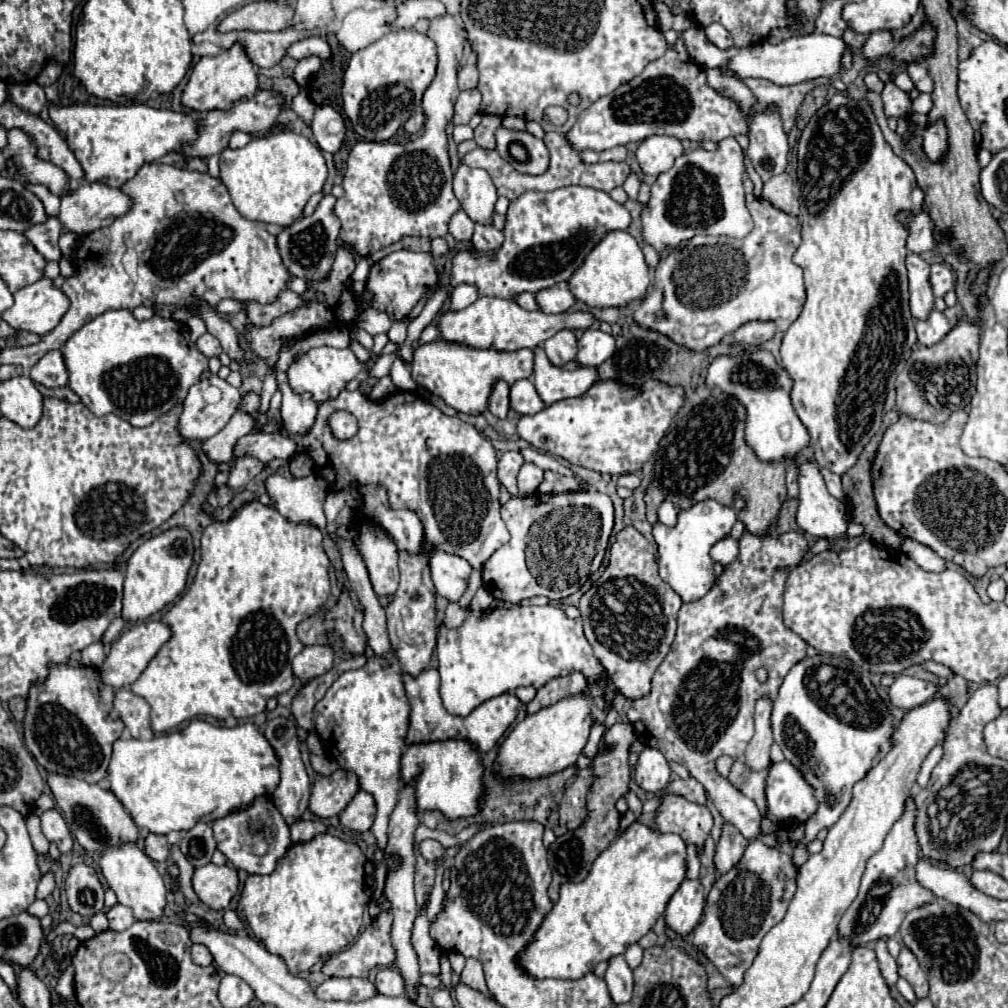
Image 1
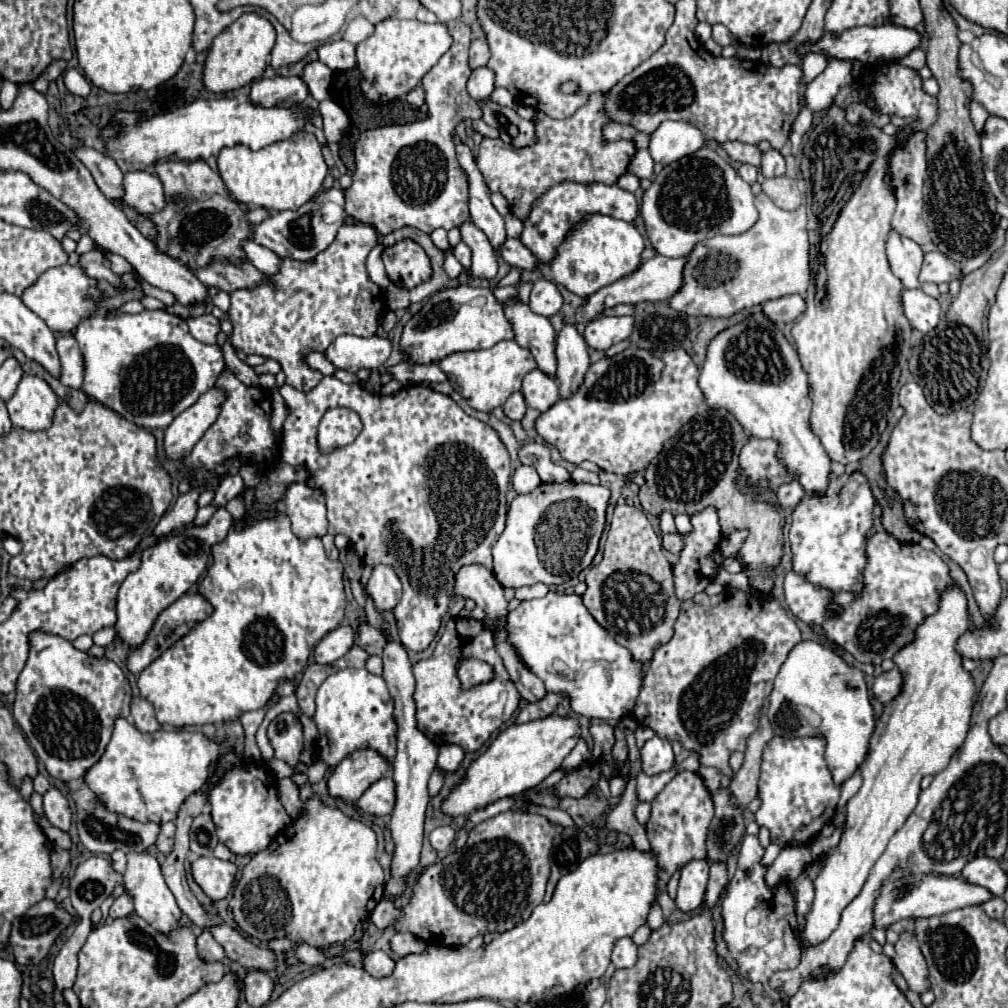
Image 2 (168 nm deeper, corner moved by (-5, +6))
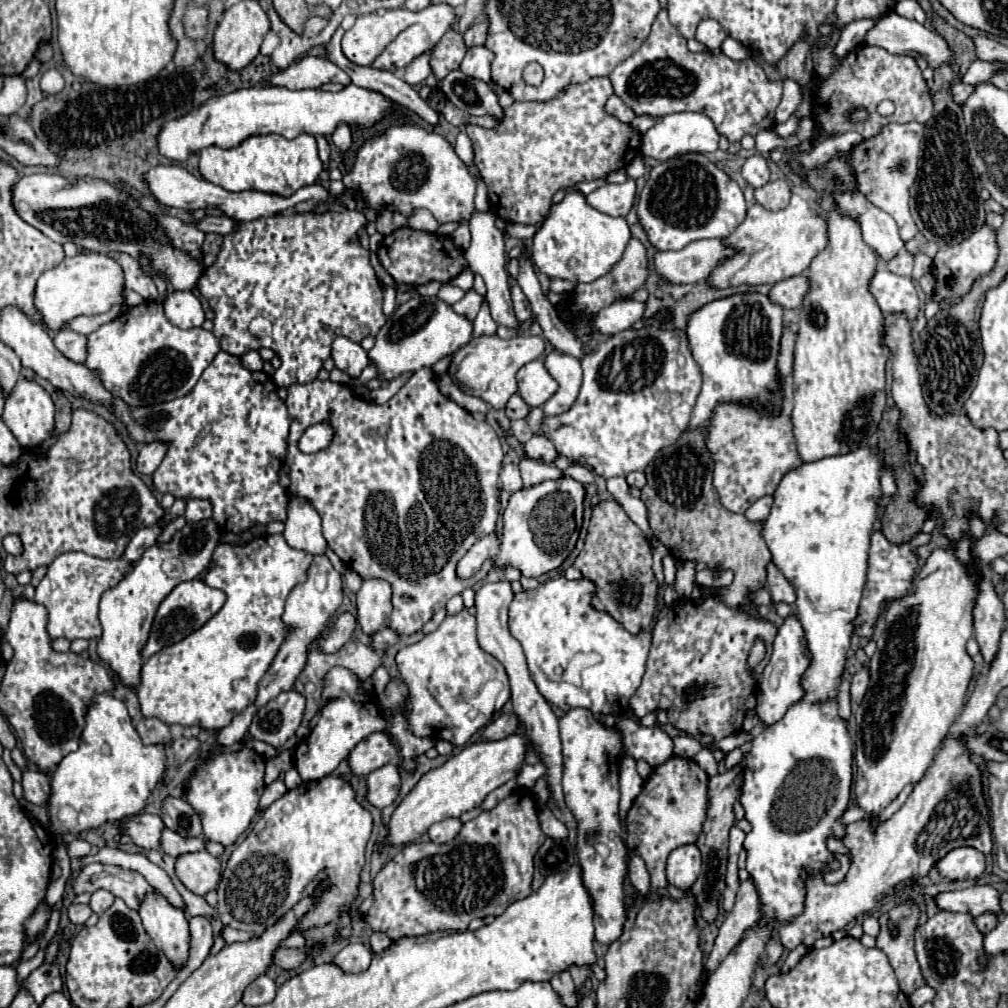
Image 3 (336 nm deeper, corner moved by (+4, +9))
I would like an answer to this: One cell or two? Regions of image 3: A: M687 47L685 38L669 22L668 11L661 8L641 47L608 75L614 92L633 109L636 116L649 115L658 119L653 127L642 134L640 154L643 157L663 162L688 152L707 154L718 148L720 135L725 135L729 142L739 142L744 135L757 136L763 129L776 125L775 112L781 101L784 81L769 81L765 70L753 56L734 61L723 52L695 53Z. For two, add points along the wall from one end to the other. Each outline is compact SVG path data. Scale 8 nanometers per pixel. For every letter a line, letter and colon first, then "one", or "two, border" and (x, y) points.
A: two, border (658, 120), (672, 112), (698, 111), (714, 124), (714, 128), (720, 134)

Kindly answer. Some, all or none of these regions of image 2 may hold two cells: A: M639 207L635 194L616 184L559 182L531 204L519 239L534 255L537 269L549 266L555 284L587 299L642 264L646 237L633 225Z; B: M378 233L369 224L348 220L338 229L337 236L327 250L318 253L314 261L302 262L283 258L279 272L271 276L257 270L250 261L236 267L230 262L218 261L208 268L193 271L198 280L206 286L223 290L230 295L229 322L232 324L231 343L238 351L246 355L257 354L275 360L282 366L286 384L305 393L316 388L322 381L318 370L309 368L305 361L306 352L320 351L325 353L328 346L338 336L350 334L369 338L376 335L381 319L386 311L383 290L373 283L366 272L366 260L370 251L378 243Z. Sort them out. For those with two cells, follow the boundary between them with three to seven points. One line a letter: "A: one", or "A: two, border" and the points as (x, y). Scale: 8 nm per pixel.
A: two, border (632, 223), (602, 213), (588, 215), (561, 242), (557, 249), (557, 255), (549, 266)
B: two, border (272, 276), (270, 282), (260, 284), (255, 288), (238, 288), (230, 295)

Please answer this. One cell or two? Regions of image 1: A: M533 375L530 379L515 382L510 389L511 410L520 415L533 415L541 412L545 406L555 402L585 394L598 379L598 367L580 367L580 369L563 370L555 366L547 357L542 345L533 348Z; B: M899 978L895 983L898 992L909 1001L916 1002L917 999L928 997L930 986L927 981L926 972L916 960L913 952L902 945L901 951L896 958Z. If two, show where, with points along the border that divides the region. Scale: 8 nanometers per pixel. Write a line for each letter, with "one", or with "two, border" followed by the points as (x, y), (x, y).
A: two, border (531, 378), (538, 396), (546, 404)
B: two, border (899, 977), (901, 976), (912, 987), (913, 993), (917, 998)

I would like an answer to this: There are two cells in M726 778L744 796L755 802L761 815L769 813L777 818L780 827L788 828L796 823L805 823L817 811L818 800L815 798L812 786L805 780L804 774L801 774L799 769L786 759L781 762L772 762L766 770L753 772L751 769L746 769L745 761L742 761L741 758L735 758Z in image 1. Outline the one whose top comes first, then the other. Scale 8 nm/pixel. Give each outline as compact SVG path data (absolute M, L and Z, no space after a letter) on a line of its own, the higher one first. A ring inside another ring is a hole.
M735 758L731 771L726 776L737 790L755 802L761 815L768 813L765 796L767 773L768 769L760 772L746 769L745 761L742 761L741 758Z
M786 759L768 767L765 786L769 815L777 818L780 827L805 823L817 811L818 800L804 774Z

